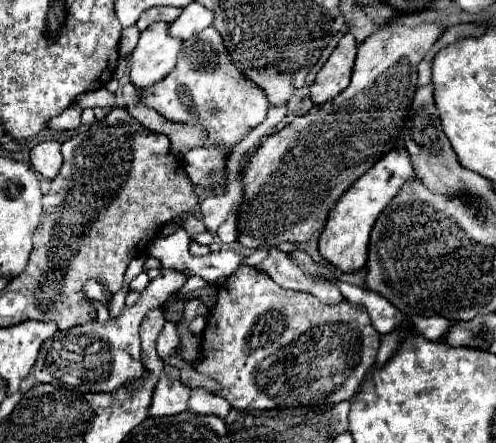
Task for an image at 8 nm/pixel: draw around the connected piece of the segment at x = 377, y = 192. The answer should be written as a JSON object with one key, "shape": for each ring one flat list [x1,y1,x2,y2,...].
{"shape":[[393,149,361,181,355,181,331,209,325,229,319,237,319,253,325,261,337,267,343,273,355,273,365,267,367,263,367,249,369,249,369,233,373,229,375,219,385,209,385,205,399,193,405,181,413,179,413,167,405,149]]}

